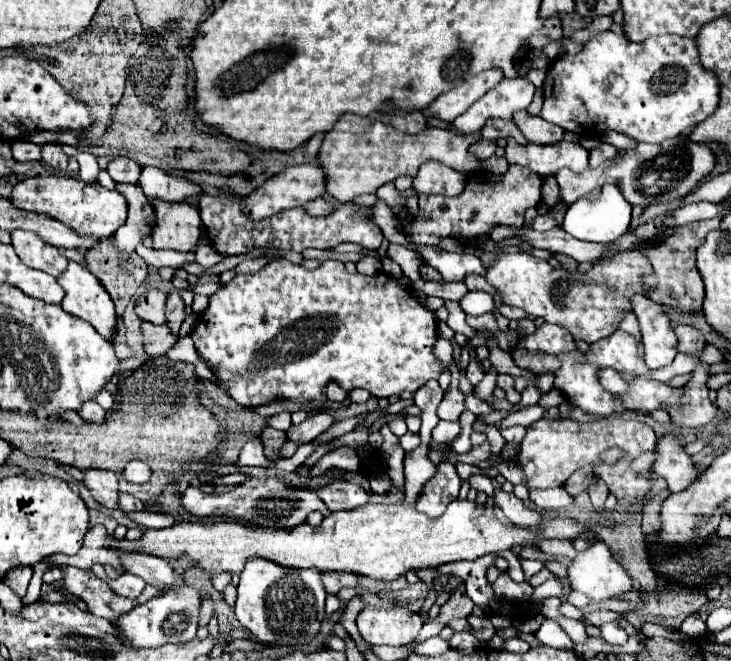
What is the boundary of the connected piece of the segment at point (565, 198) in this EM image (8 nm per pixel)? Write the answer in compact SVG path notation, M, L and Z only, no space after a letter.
M688 136L670 138L662 144L638 144L634 150L618 152L616 158L606 160L598 168L588 168L586 174L570 174L570 170L562 168L556 174L558 188L560 188L560 202L566 208L572 206L580 198L596 198L596 188L602 188L606 182L612 182L620 188L624 198L632 206L648 208L656 204L664 204L670 200L684 198L688 192L692 192L704 176L708 176L714 168L714 154L708 148L708 144L692 142Z

